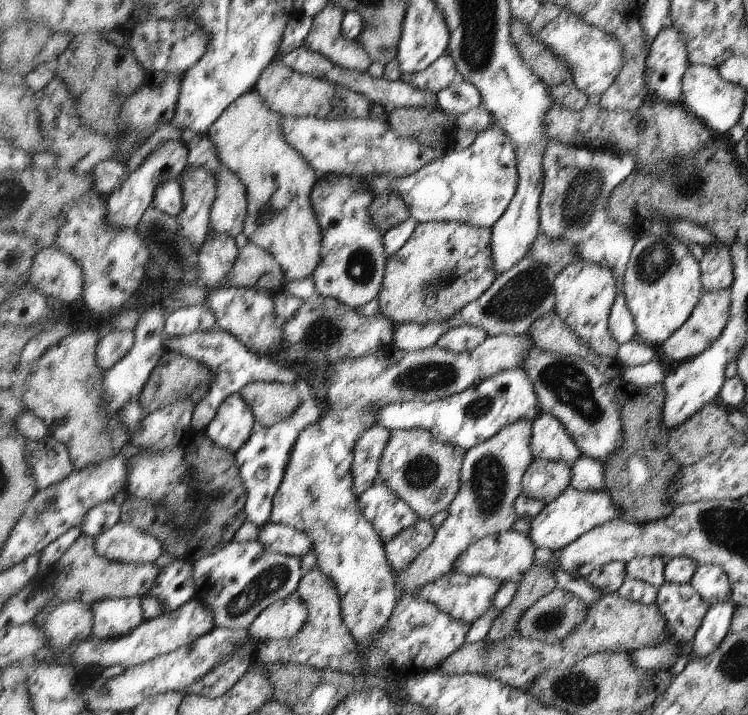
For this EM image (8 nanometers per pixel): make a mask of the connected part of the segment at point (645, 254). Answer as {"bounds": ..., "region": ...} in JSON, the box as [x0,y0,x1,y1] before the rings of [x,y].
{"bounds":[623,232,701,347],"region":[[[670,232],[636,240],[623,276],[623,291],[639,340],[651,347],[660,346],[686,322],[701,300],[700,267],[690,250]]]}

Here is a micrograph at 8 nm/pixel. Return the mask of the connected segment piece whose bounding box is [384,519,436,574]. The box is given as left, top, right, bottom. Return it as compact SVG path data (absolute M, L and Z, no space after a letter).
M421 519L412 528L406 529L384 544L394 574L404 572L410 566L417 554L432 541L435 530L429 521Z

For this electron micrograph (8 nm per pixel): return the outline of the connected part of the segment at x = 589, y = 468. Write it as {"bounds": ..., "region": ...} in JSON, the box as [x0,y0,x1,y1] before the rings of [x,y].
{"bounds":[570,455,606,493],"region":[[[580,455],[572,466],[573,478],[570,486],[574,487],[579,491],[588,491],[590,493],[596,493],[600,489],[606,491],[606,486],[604,484],[604,471],[603,464],[599,460],[592,458],[588,455]]]}

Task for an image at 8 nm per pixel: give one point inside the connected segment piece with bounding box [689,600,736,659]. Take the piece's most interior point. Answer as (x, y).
(715, 625)

